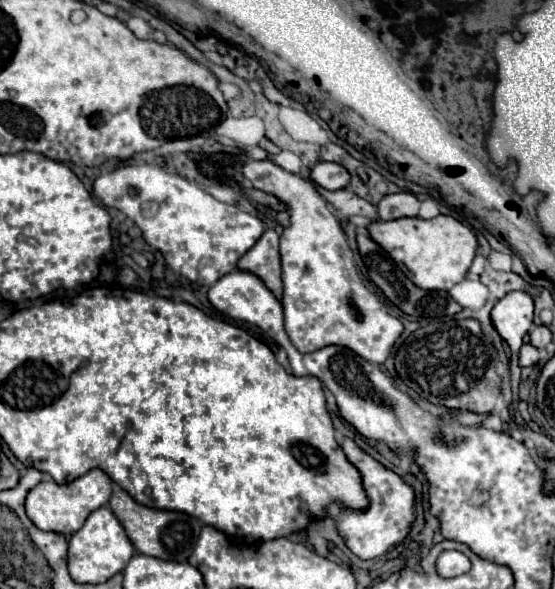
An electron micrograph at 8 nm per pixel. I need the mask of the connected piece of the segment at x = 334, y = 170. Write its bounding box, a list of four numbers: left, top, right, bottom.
[310,162,348,190]

